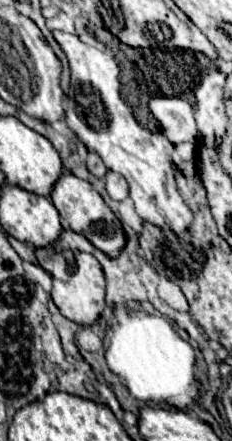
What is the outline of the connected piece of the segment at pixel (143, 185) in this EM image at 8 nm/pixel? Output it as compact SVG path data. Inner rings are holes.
M53 31L53 35L67 53L71 67L69 101L71 105L75 103L75 109L65 109L65 121L69 129L77 133L89 151L99 153L107 169L121 173L127 179L131 199L143 221L161 229L171 229L175 233L185 231L193 223L193 213L181 199L175 185L177 167L171 159L173 145L167 141L167 137L163 137L163 133L151 133L135 121L131 109L119 95L119 65L115 63L113 53L99 51L97 47L83 43L73 33Z

